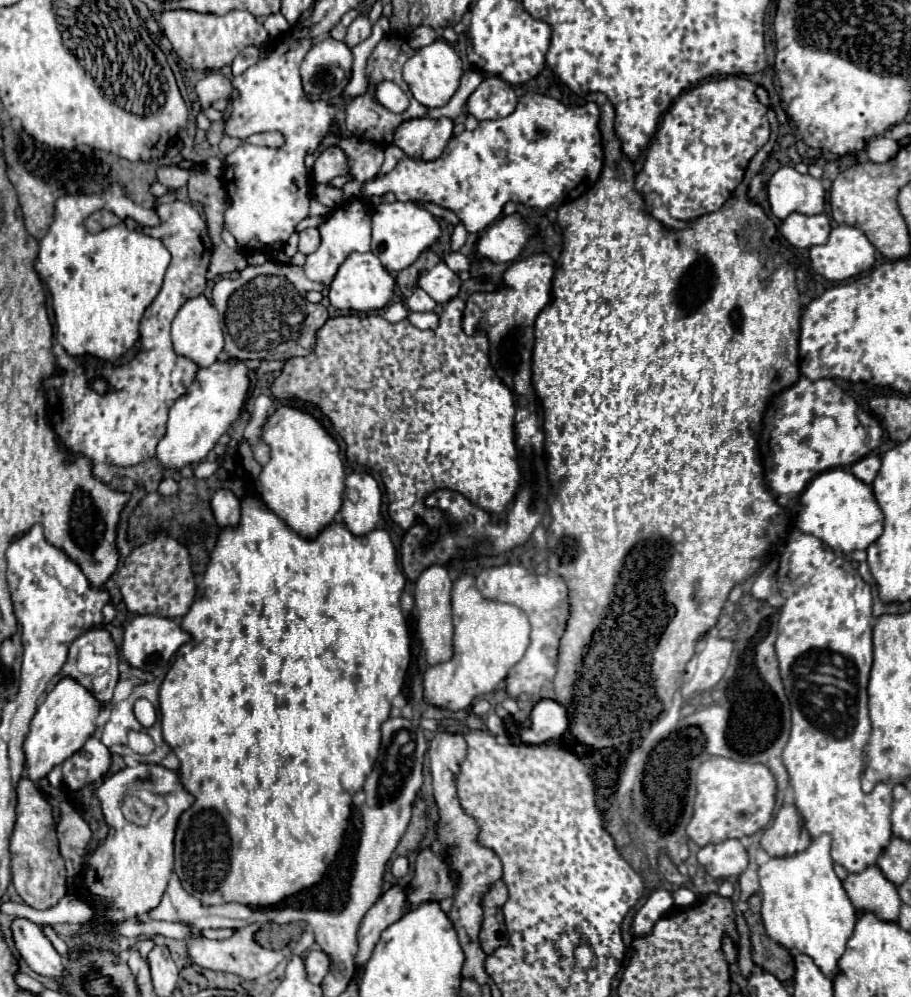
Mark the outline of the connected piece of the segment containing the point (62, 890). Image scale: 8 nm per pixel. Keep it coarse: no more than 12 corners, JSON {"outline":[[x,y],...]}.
{"outline":[[18,783],[12,883],[26,905],[66,895],[52,805]]}

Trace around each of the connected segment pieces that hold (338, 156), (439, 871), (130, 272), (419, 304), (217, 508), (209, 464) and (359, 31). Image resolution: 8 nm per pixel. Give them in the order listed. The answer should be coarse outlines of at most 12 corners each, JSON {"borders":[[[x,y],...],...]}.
{"borders":[[[328,147],[312,167],[316,183],[350,171],[346,153]],[[422,849],[406,889],[408,909],[452,897],[442,855]],[[120,183],[62,195],[36,271],[56,341],[114,361],[138,341],[170,251]],[[420,287],[406,301],[410,311],[436,311],[436,301]],[[230,489],[210,499],[220,527],[238,525],[240,501]],[[202,461],[194,469],[200,479],[210,477],[220,465],[216,461]],[[366,15],[348,27],[346,45],[352,49],[366,41],[372,23]]]}

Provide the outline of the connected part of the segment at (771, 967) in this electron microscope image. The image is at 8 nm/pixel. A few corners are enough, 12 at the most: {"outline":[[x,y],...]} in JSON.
{"outline":[[760,895],[748,899],[752,959],[780,981],[794,975],[794,959],[772,941],[760,919]]}

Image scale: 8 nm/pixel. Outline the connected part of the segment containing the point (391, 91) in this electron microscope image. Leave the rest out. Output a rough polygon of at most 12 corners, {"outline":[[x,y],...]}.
{"outline":[[392,81],[374,87],[374,99],[392,113],[408,109],[406,93]]}

